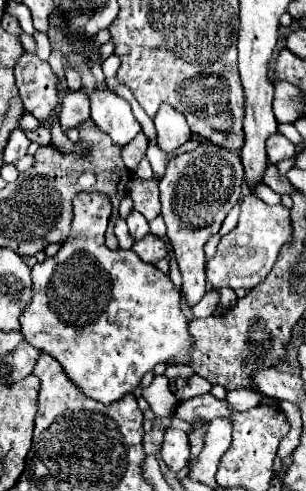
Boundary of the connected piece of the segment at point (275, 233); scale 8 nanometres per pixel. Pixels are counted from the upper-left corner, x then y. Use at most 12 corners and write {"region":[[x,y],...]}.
{"region":[[256,195],[240,205],[206,277],[256,287],[290,241],[290,211]]}

